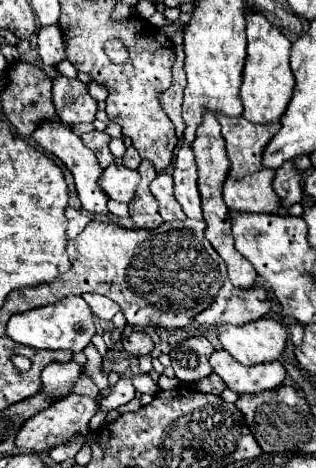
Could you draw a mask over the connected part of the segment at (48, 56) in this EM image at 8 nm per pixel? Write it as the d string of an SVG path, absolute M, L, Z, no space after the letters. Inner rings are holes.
M57 25L41 27L37 33L37 53L45 65L59 65L65 57L63 35Z

